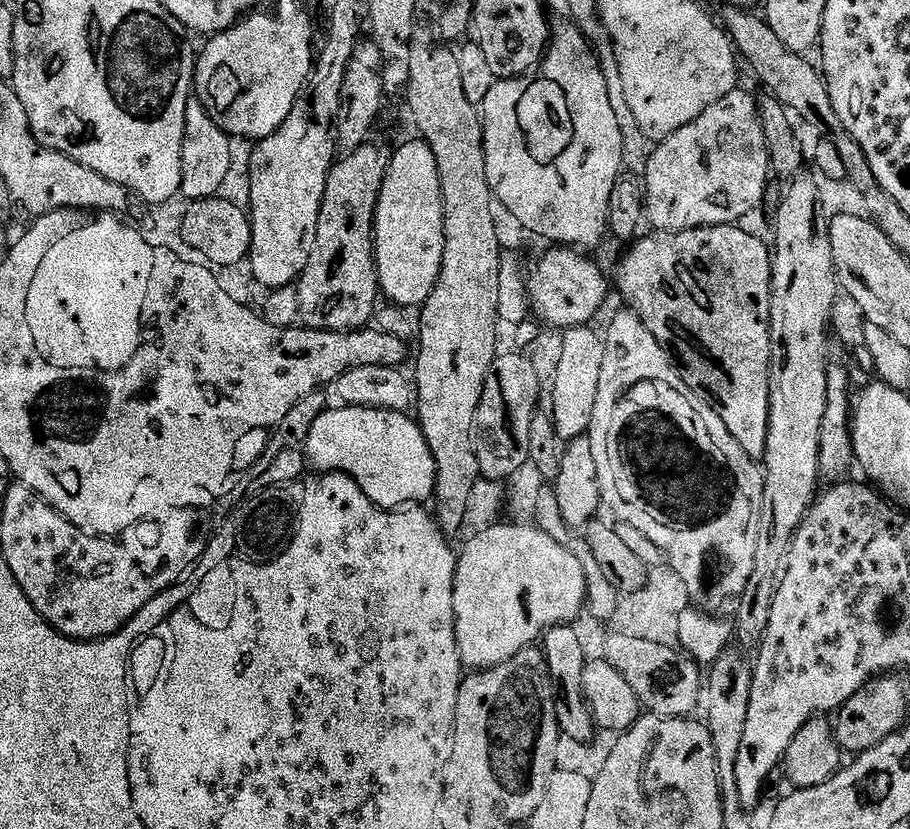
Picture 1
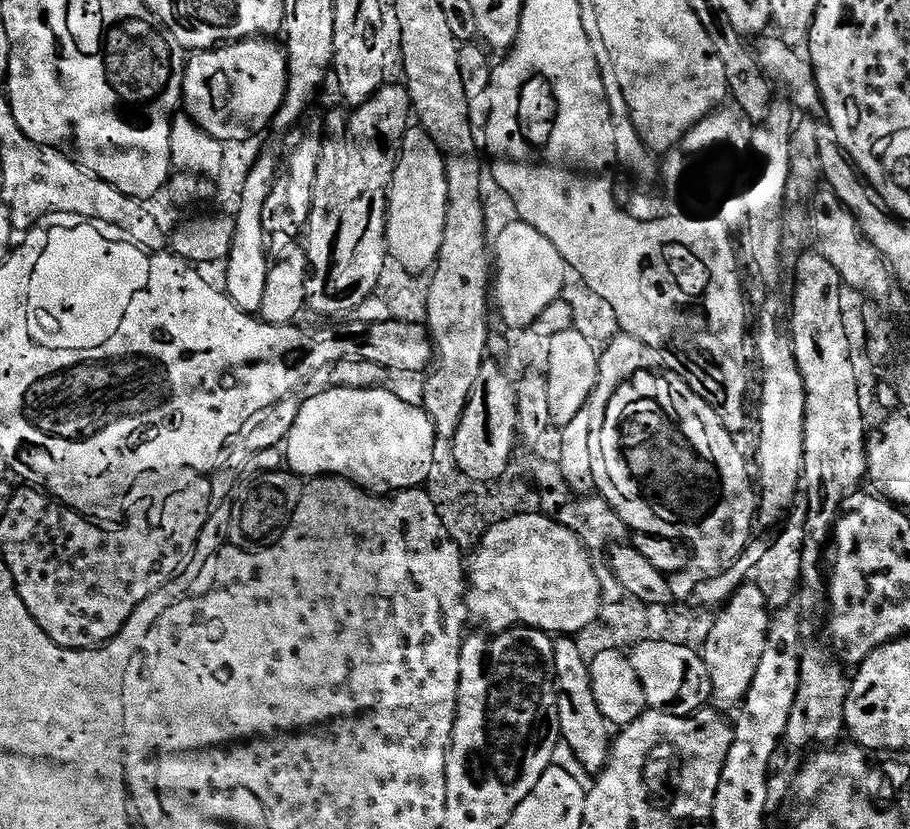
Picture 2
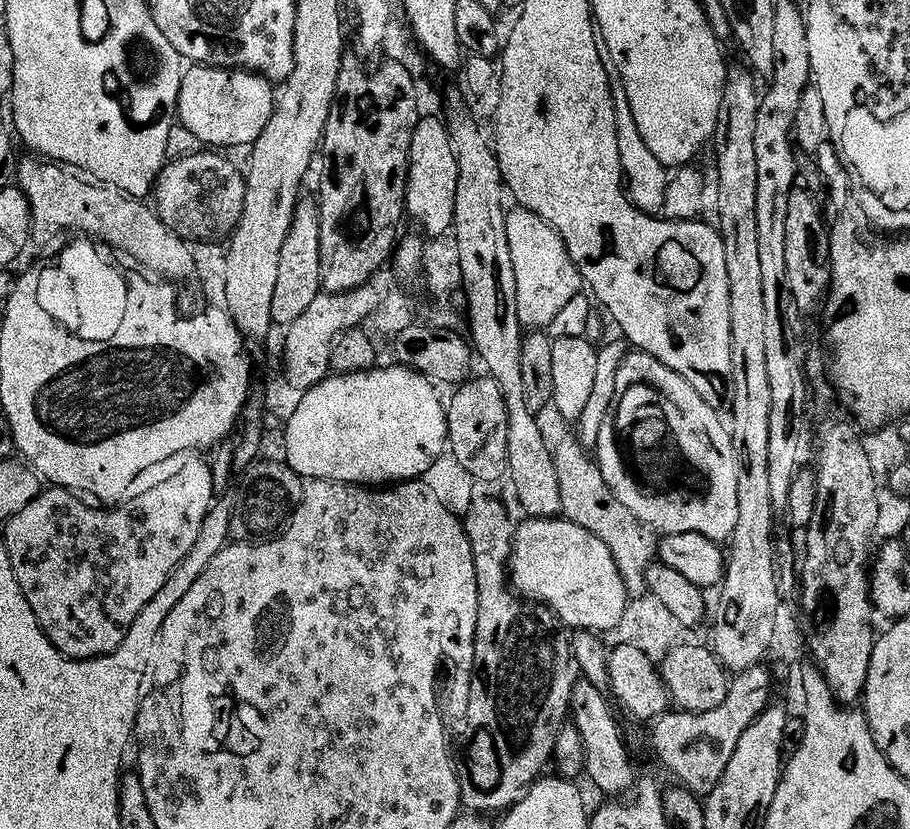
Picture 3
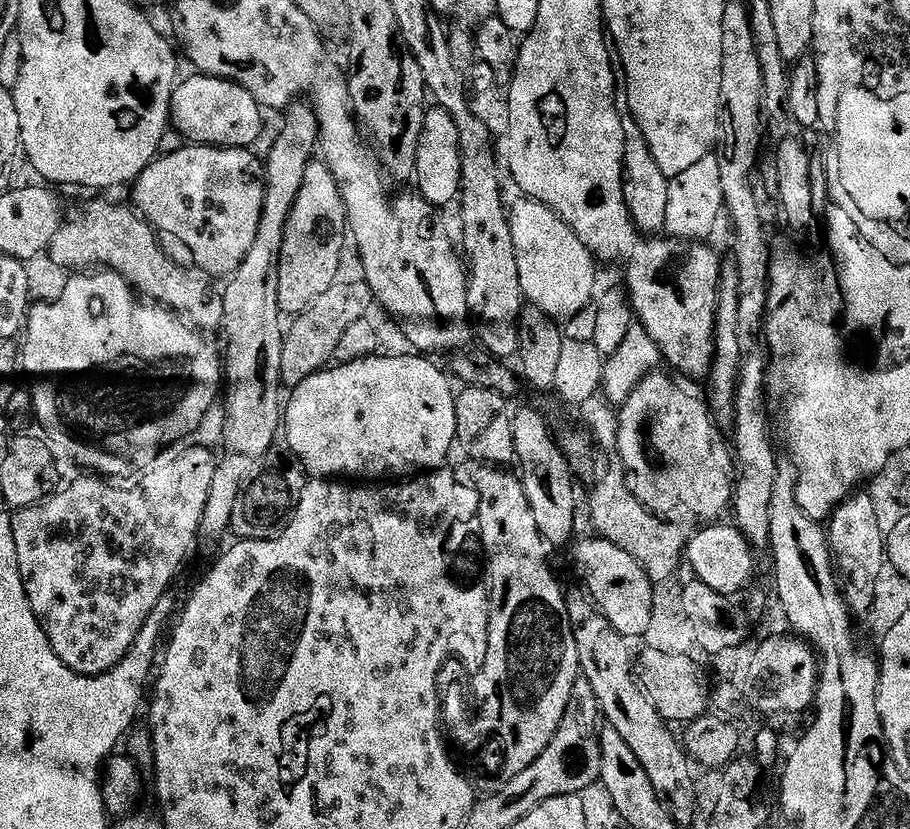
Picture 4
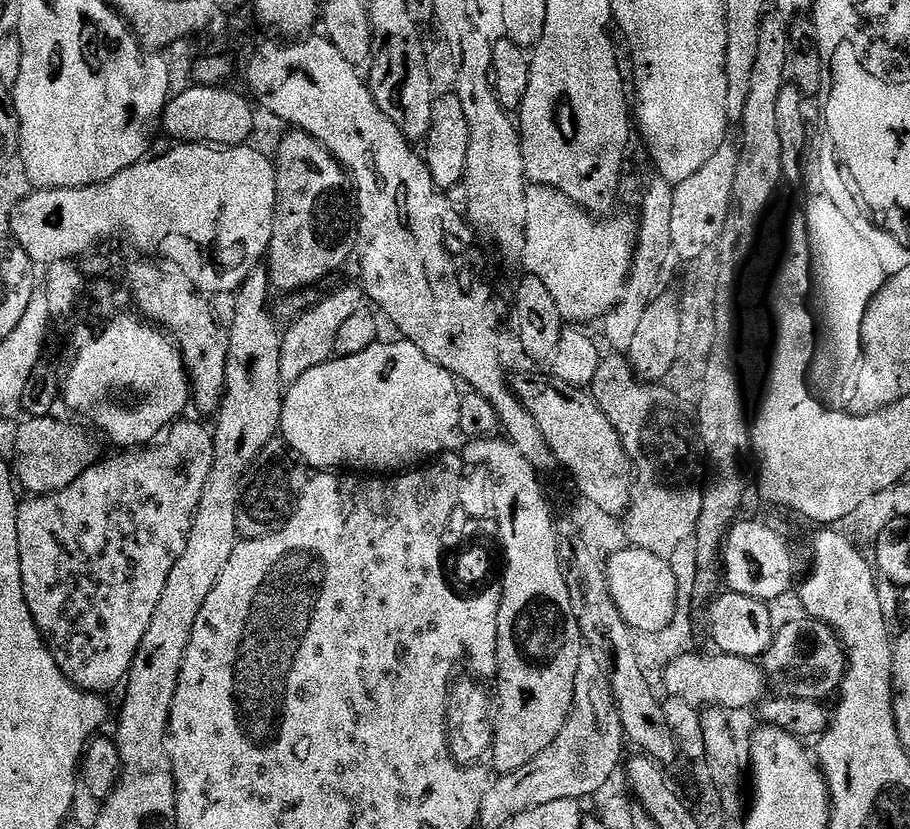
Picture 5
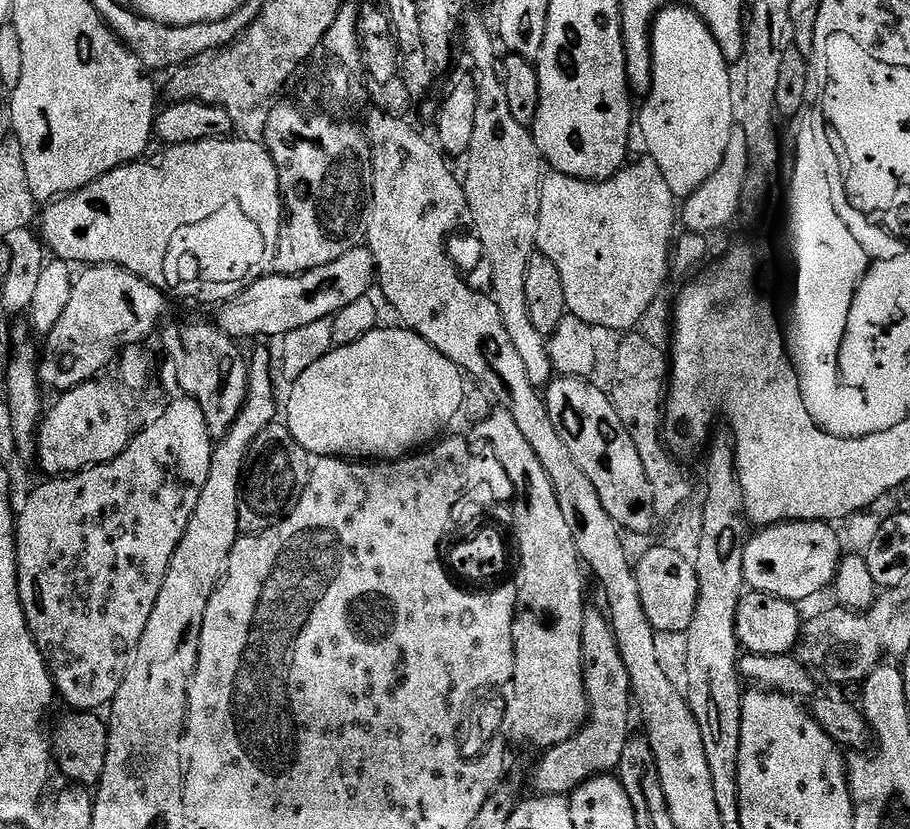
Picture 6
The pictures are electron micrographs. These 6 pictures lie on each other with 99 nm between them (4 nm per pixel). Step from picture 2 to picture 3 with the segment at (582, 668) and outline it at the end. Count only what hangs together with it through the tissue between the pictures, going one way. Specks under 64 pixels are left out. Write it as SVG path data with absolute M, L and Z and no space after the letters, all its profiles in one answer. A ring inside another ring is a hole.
M577 679L576 685L572 688L570 720L578 730L578 734L582 734L582 746L586 750L587 776L594 780L605 797L620 798L623 792L633 791L632 783L636 780L636 772L632 769L632 760L628 757L628 748L624 745L620 724L612 713L613 705L609 697L604 695L605 693L592 685L589 680Z

